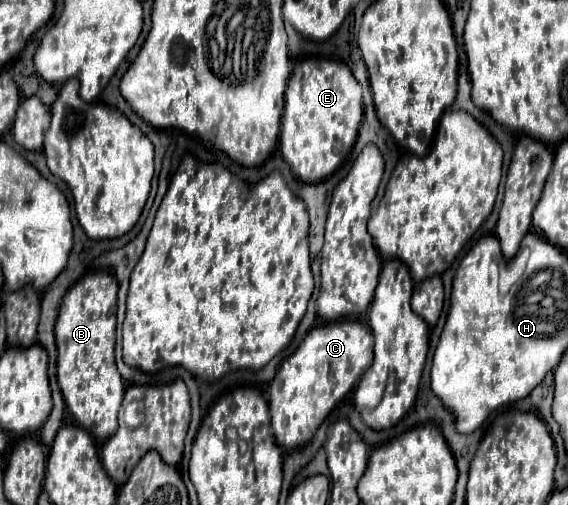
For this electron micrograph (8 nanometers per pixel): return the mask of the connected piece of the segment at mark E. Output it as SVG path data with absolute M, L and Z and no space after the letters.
M304 59L292 69L280 131L280 151L292 171L308 183L326 179L352 149L362 123L362 89L348 65L330 59Z

